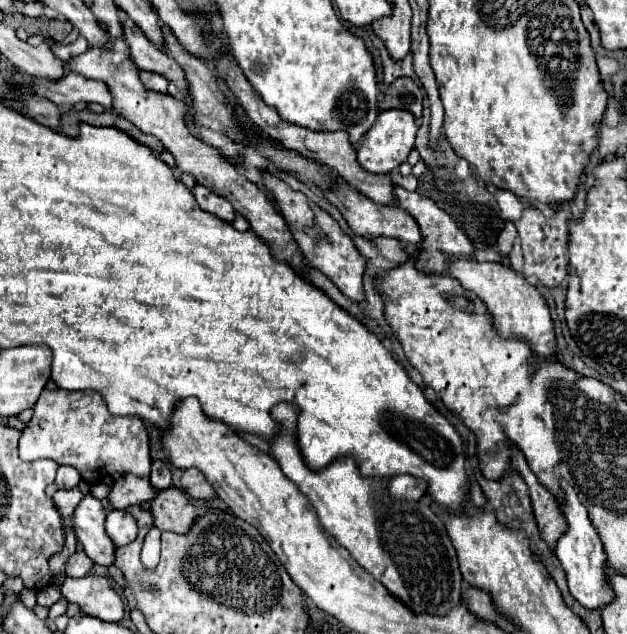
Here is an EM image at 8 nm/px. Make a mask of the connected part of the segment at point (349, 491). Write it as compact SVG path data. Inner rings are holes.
M277 403L277 407L273 407L273 417L283 429L281 435L269 443L271 455L301 493L311 499L321 525L335 537L335 541L413 613L445 615L457 607L461 603L463 583L457 553L447 537L443 521L429 503L425 499L393 501L389 497L389 481L361 477L357 463L353 463L349 455L343 455L337 463L329 463L325 471L309 471L305 459L301 459L301 451L297 451L297 441L293 439L297 407Z

